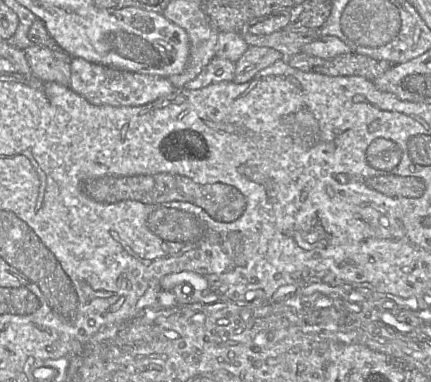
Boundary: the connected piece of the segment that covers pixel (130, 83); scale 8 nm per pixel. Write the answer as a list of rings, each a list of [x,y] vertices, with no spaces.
[[[73,57],[71,60],[69,88],[93,105],[114,107],[146,105],[176,90],[165,77],[119,70],[91,63],[79,57]]]

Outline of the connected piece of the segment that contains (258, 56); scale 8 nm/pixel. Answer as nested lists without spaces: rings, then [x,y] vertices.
[[[249,46],[236,63],[233,82],[246,83],[252,80],[259,71],[284,58],[281,52],[273,48]]]

